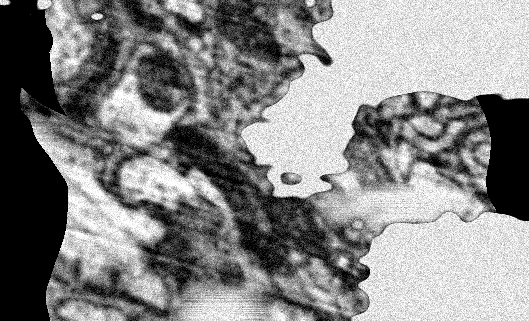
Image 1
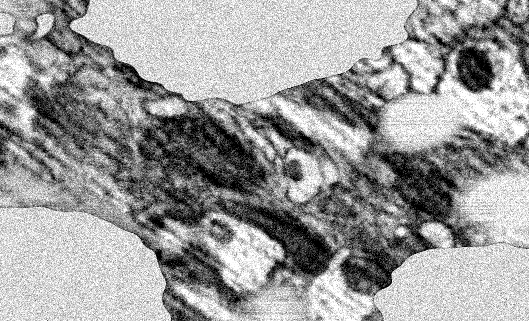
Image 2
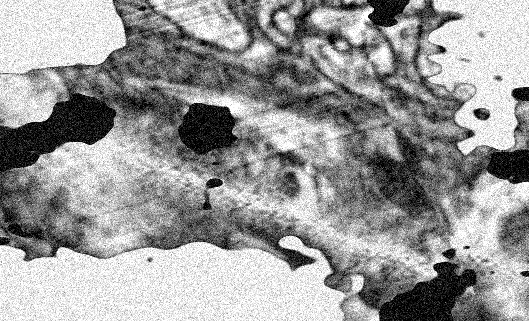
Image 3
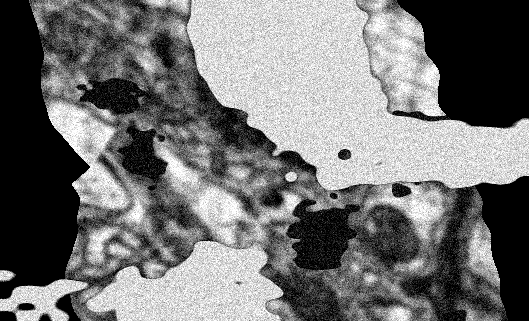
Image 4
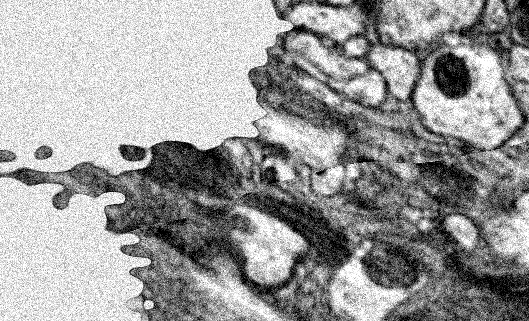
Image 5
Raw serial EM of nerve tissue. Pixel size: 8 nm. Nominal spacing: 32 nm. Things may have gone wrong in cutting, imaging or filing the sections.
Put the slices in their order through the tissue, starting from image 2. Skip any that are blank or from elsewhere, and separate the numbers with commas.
2, 5, 1, 3, 4

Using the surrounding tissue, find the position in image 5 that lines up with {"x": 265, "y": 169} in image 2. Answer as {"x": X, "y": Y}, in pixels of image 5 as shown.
{"x": 242, "y": 176}

